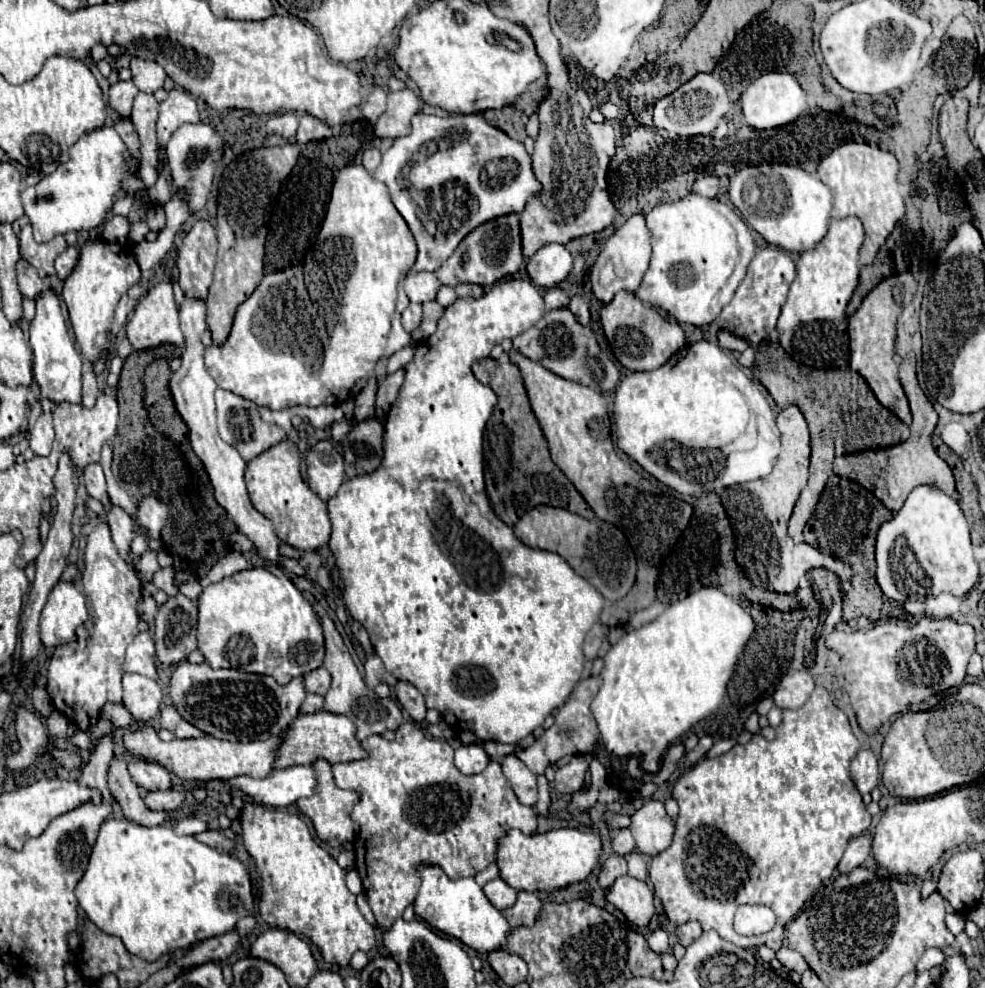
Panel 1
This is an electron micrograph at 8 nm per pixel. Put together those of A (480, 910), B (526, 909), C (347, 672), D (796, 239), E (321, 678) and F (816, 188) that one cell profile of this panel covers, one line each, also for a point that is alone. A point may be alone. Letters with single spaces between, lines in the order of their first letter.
A
B
C
D F
E

